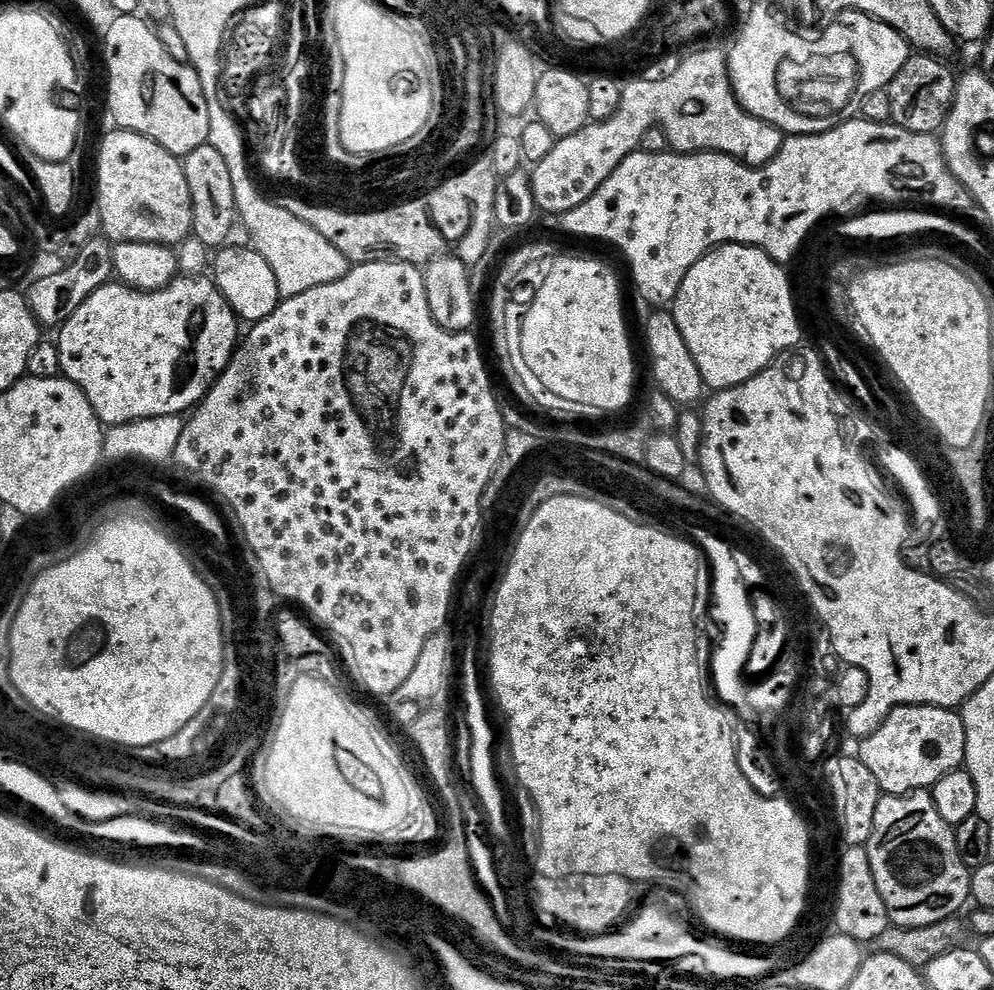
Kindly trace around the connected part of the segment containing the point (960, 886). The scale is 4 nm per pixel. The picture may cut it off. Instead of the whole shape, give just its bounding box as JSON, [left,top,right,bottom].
[868,791,972,928]

